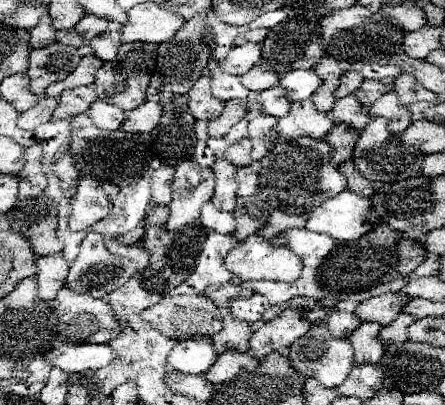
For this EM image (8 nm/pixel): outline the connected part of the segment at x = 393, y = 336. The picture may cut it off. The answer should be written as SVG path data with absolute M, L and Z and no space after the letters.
M399 313L389 325L385 325L383 329L381 329L381 333L379 333L379 341L381 343L385 343L385 345L389 345L389 343L401 343L401 341L405 341L407 339L407 327L413 323L413 319L411 317L407 317L405 313Z

